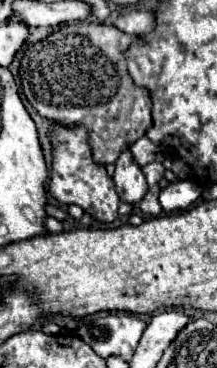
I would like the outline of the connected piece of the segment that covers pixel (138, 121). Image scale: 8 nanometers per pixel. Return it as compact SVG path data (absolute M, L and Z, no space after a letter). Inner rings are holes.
M74 22L66 28L50 34L44 40L28 46L20 60L20 84L28 102L36 108L36 112L52 124L58 126L86 126L92 158L98 166L108 166L118 160L122 150L130 148L134 140L142 138L152 124L152 102L146 90L134 86L126 62L124 50L132 44L134 36L128 36L114 28L112 24L92 24L92 22Z

